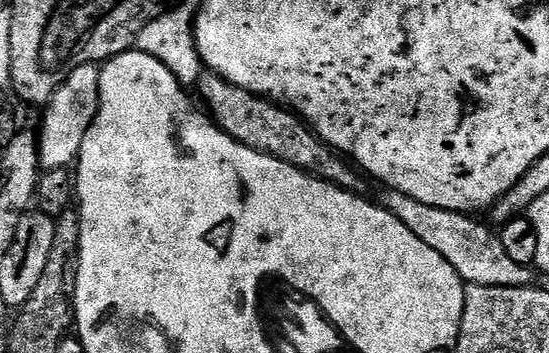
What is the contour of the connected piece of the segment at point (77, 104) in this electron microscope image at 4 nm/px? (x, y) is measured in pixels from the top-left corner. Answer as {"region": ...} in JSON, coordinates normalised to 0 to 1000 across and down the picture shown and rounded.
{"region":[[[169,178],[131,190],[120,221],[100,249],[100,266],[80,312],[86,317],[78,326],[78,363],[67,371],[71,456],[80,476],[122,479],[128,462],[131,470],[142,453],[148,399],[164,365],[177,312],[180,207],[182,193]]]}

